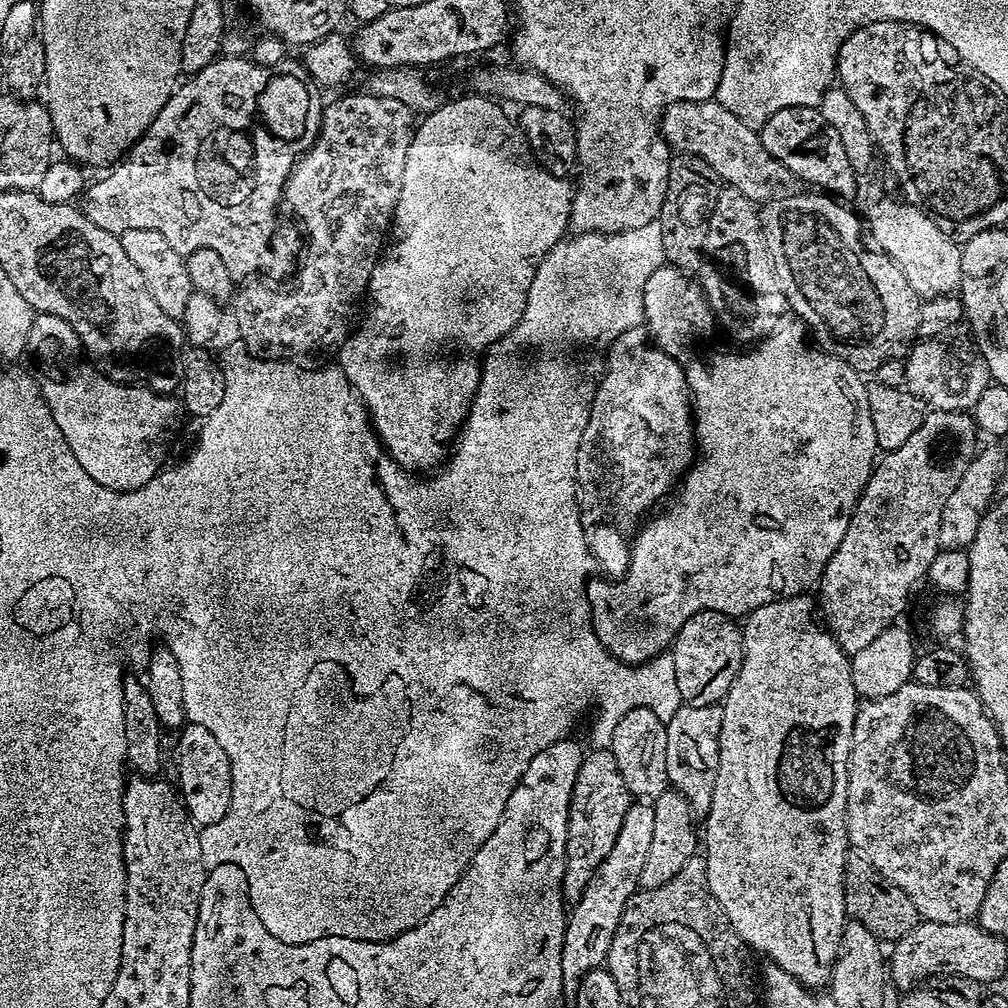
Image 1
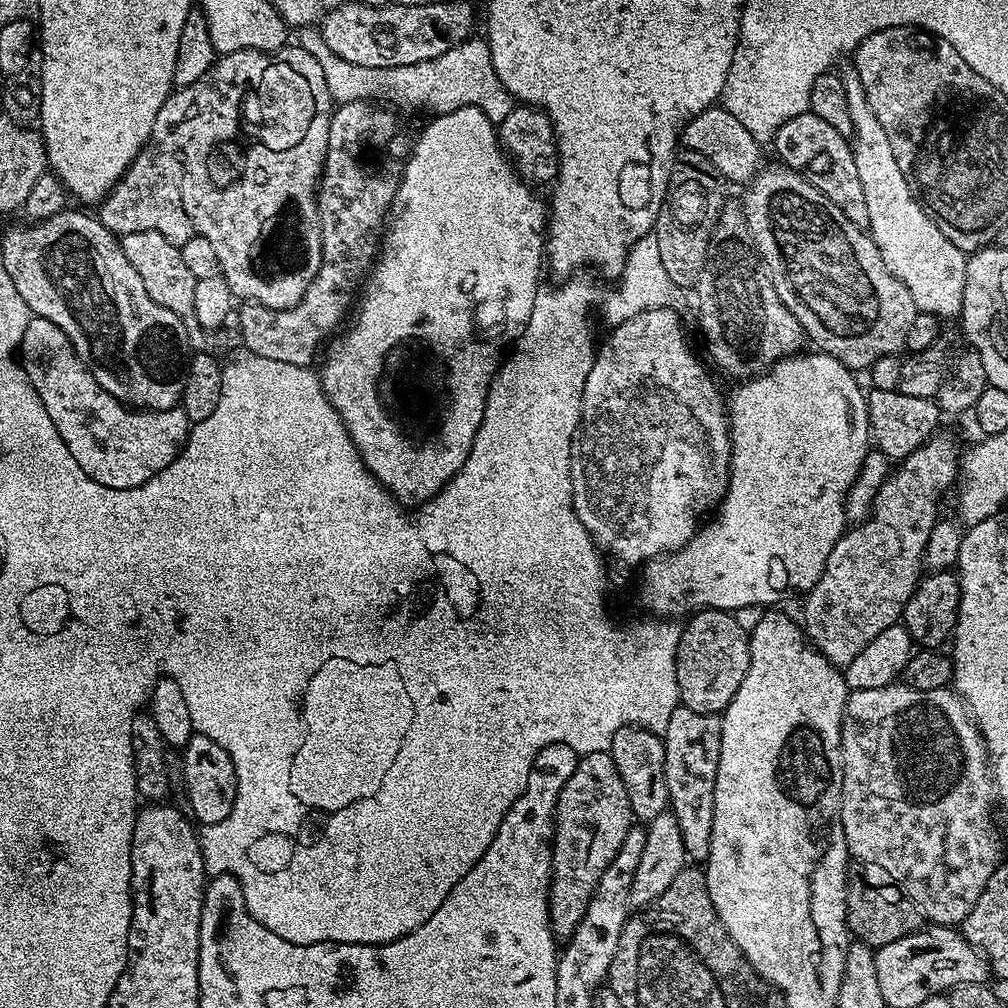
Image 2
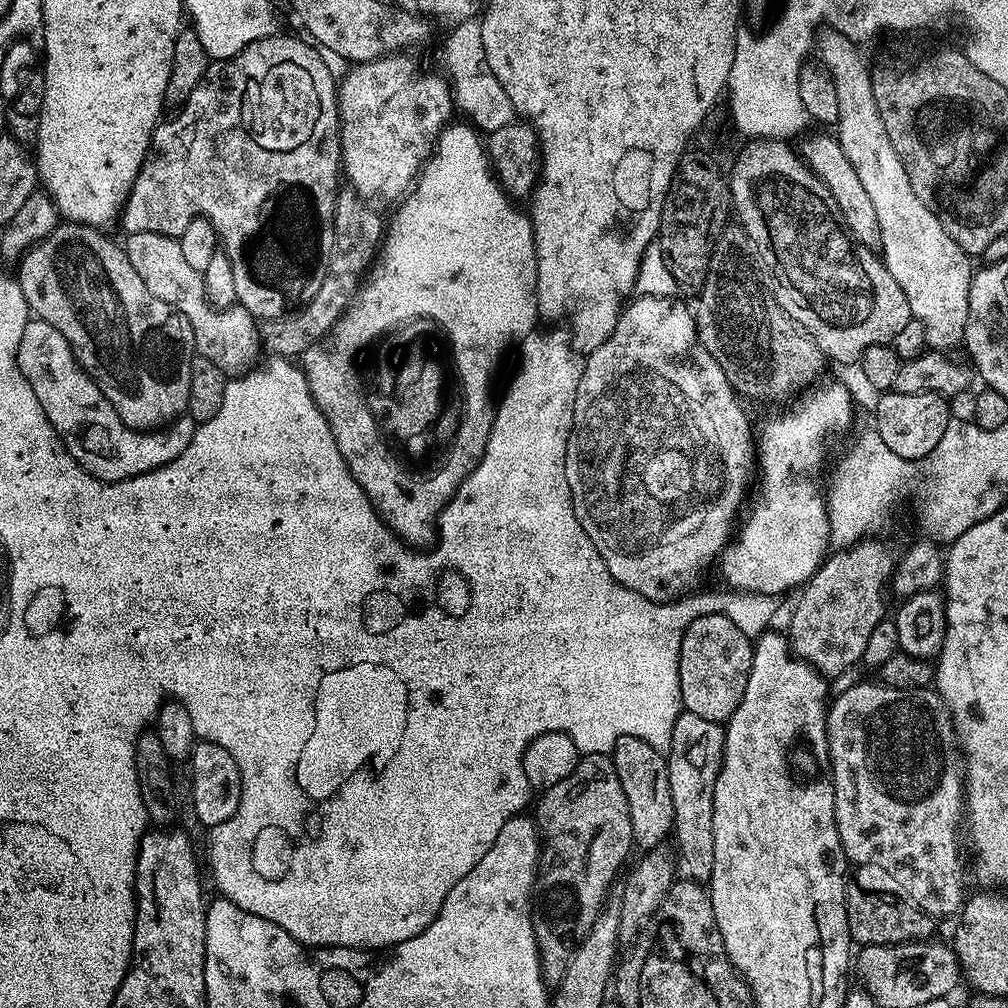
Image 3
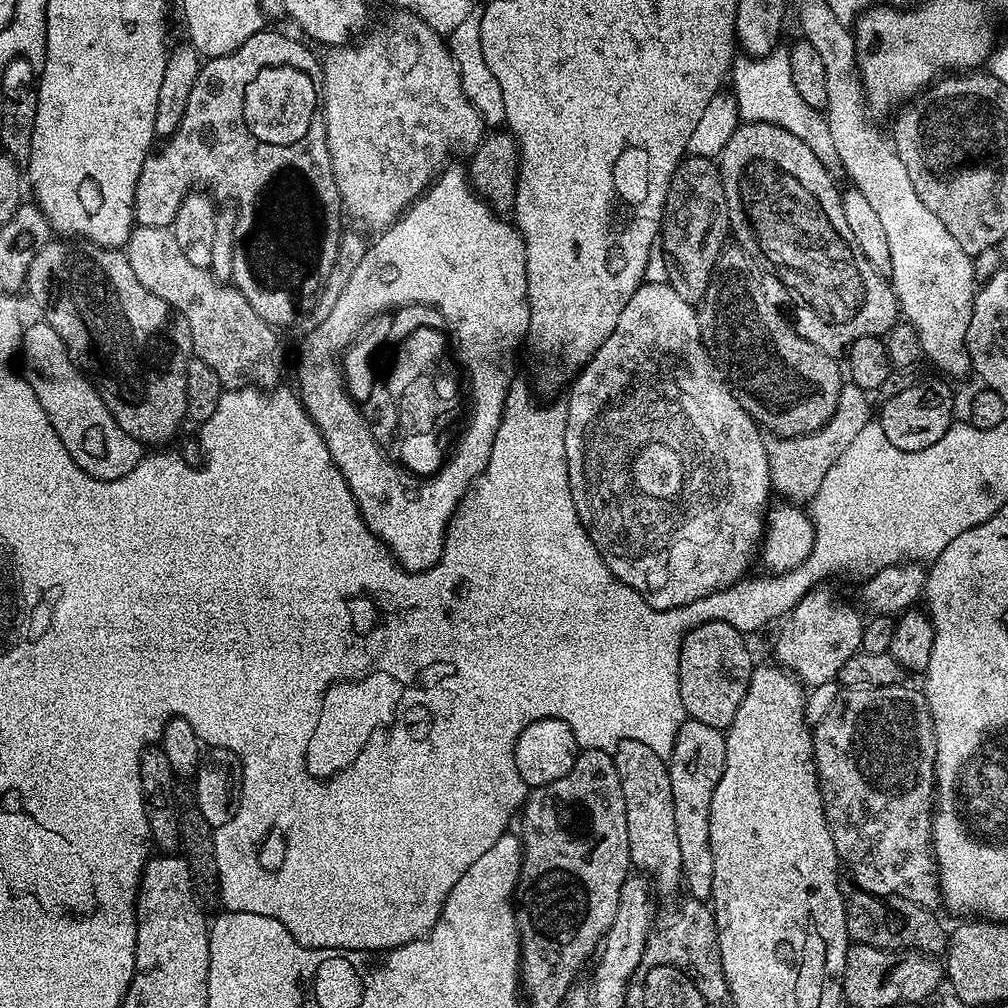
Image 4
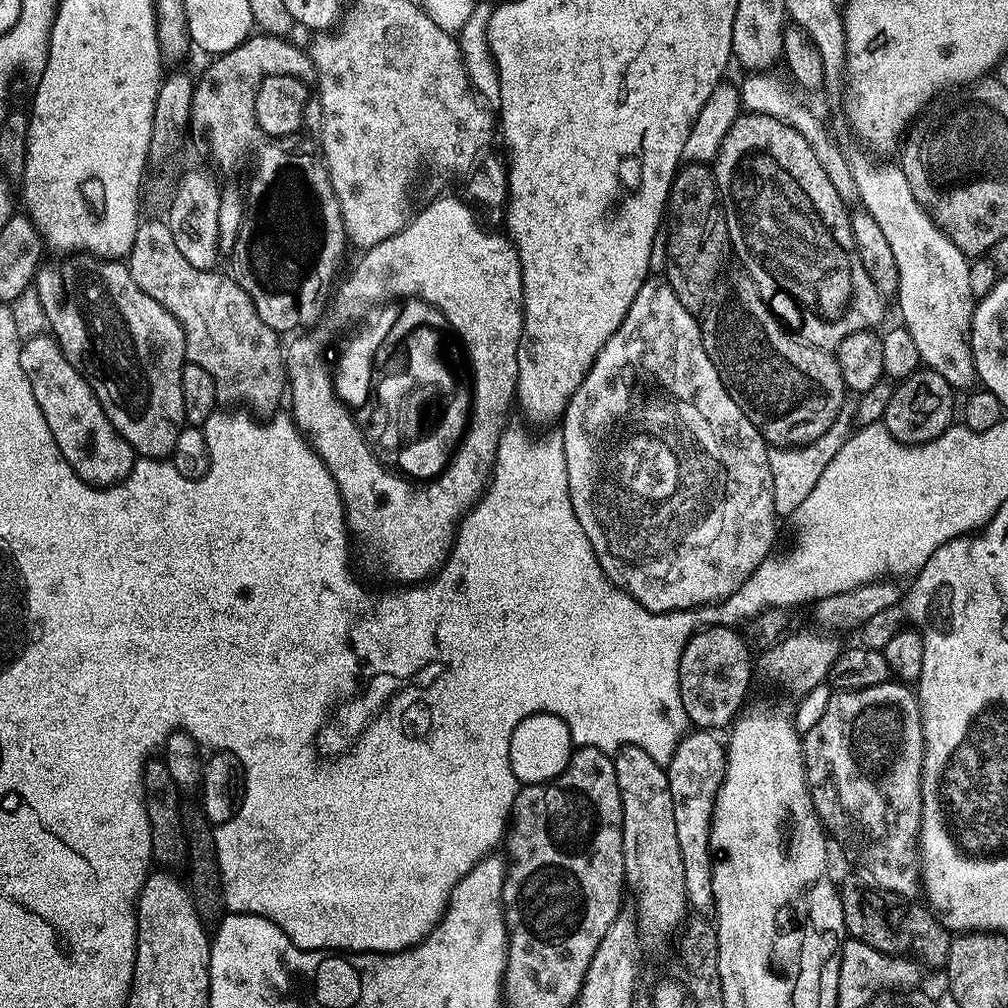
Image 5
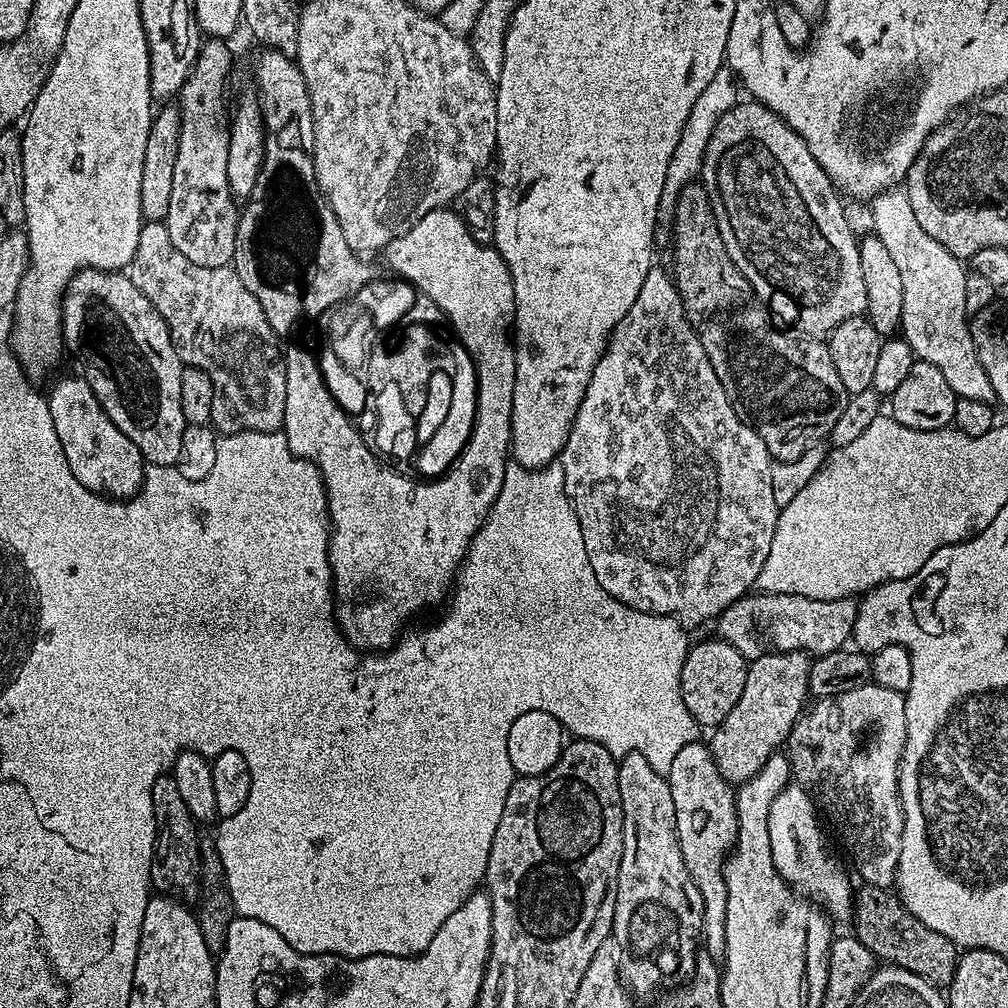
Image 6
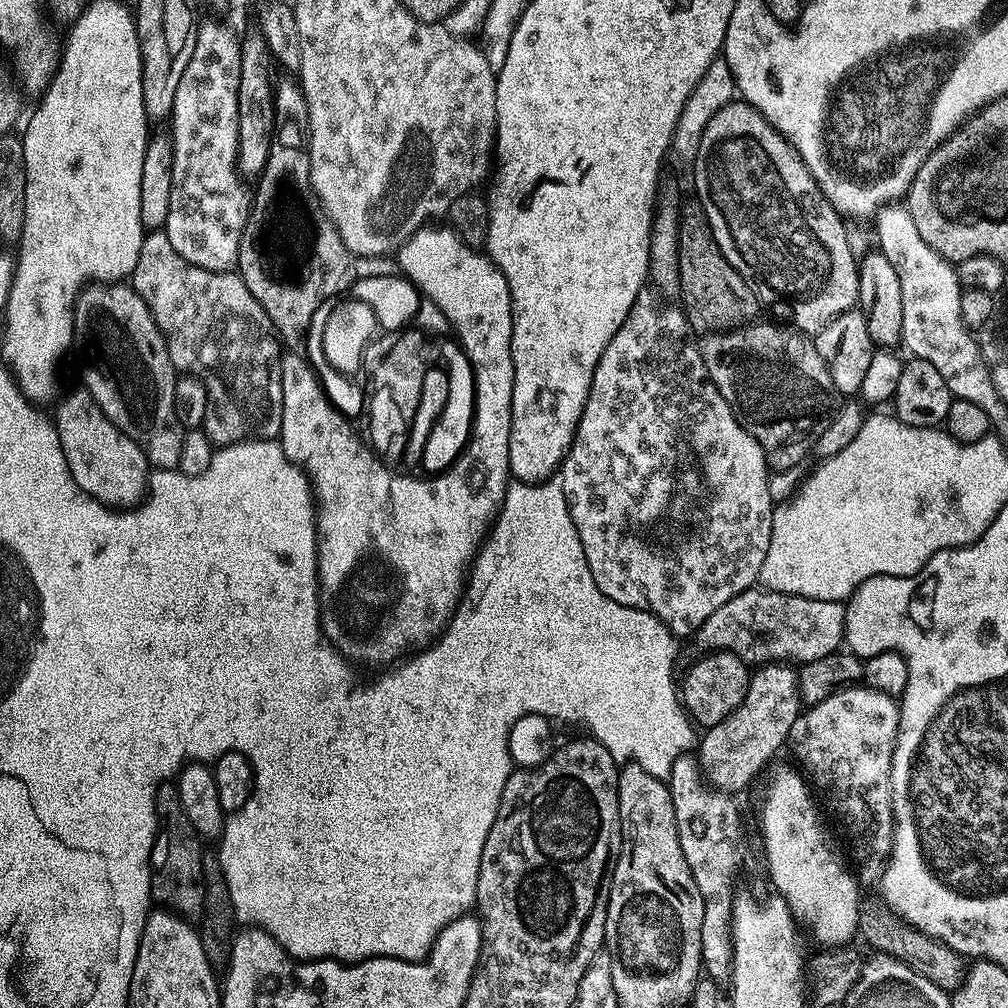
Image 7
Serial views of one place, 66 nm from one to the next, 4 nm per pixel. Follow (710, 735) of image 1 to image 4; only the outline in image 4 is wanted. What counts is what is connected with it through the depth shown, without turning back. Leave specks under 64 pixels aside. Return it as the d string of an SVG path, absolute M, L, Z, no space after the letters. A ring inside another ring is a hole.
M685 719L675 744L671 745L666 763L670 774L670 790L674 794L674 826L678 826L678 850L682 854L683 887L689 888L691 899L707 901L712 895L714 862L710 850L710 802L722 778L726 762L725 733L697 720Z

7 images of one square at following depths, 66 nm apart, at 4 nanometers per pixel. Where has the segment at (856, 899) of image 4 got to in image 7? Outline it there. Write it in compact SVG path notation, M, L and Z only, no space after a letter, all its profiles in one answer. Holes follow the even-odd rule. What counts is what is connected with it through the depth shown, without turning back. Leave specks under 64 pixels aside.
M883 902L872 904L869 908L868 905L861 907L858 932L861 937L864 935L865 942L872 947L872 950L906 962L906 966L922 974L922 978L930 978L930 982L934 982L942 991L949 994L957 992L968 976L969 965L965 957L959 956L957 952L950 950L942 942L922 934L920 930L910 926L900 916L895 916Z

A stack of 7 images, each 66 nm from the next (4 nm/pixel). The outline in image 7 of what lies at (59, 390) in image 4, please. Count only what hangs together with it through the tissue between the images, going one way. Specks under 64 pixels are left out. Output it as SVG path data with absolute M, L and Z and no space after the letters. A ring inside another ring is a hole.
M87 390L79 391L70 393L64 401L61 399L55 405L57 408L54 423L62 442L62 454L66 454L66 462L70 466L70 474L74 478L74 482L78 482L82 491L90 494L105 508L109 510L131 509L145 499L148 491L150 475L148 460L144 456L144 451L125 432L118 430L118 426L114 426L114 422L110 422L110 418L106 418L106 414L102 414L98 402L94 402L92 395Z

